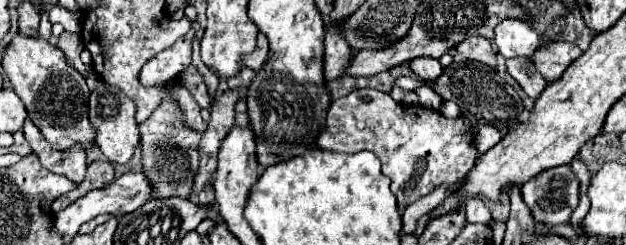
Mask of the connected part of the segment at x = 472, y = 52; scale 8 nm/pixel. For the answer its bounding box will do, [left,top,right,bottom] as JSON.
[458,37,496,69]

